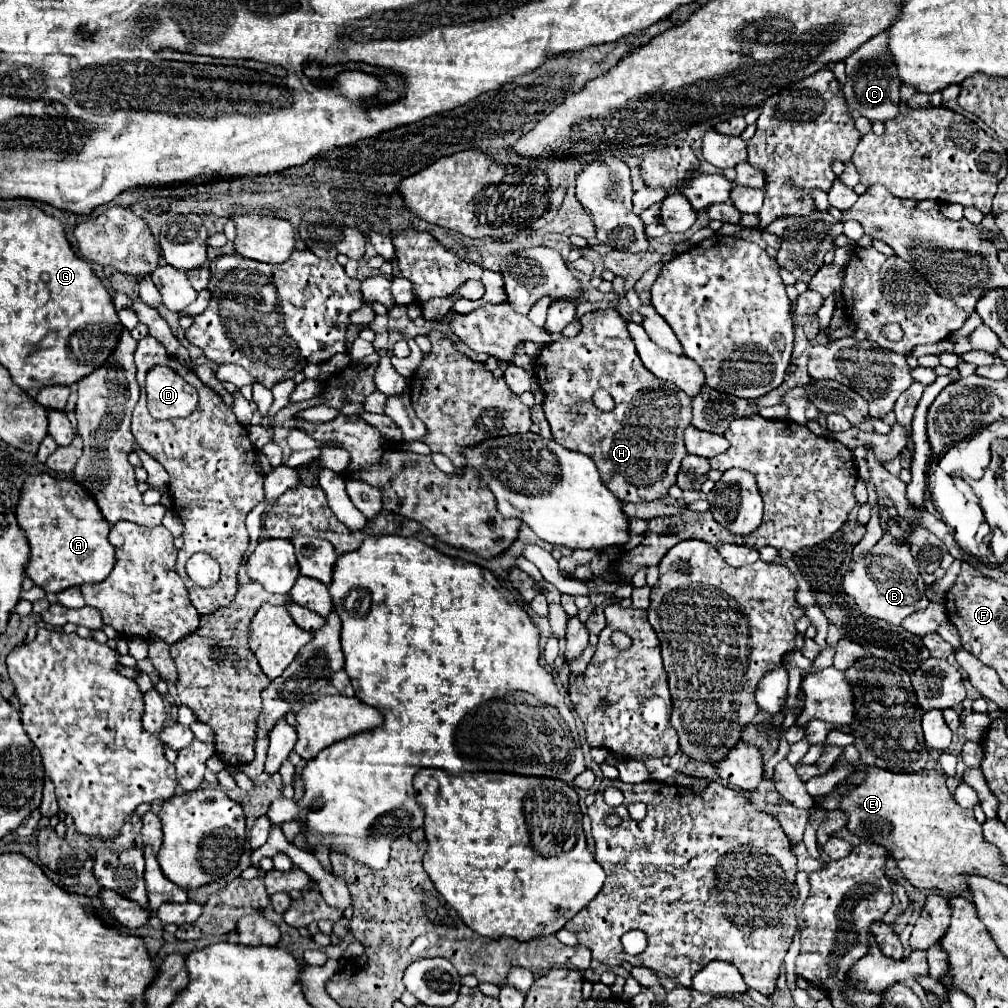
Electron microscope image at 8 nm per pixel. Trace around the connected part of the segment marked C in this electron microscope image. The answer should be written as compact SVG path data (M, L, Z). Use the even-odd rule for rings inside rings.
M883 32L867 40L867 44L863 44L845 60L847 82L843 86L845 100L853 110L857 110L861 116L869 120L881 120L881 122L895 118L899 114L899 88L901 88L901 80L895 68L895 58L887 48L887 40L889 40L889 34Z

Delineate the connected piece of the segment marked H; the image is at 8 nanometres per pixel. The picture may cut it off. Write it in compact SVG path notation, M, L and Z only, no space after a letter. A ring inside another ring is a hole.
M595 310L581 316L581 332L575 338L561 338L541 348L535 360L535 374L545 390L543 412L555 442L567 450L587 454L597 464L603 484L621 502L649 502L667 496L667 490L675 484L679 464L687 456L683 432L691 424L691 398L673 384L665 386L663 380L643 368L627 332L627 322L617 310ZM597 388L605 388L613 396L615 408L611 412L601 412L593 406L591 396Z

